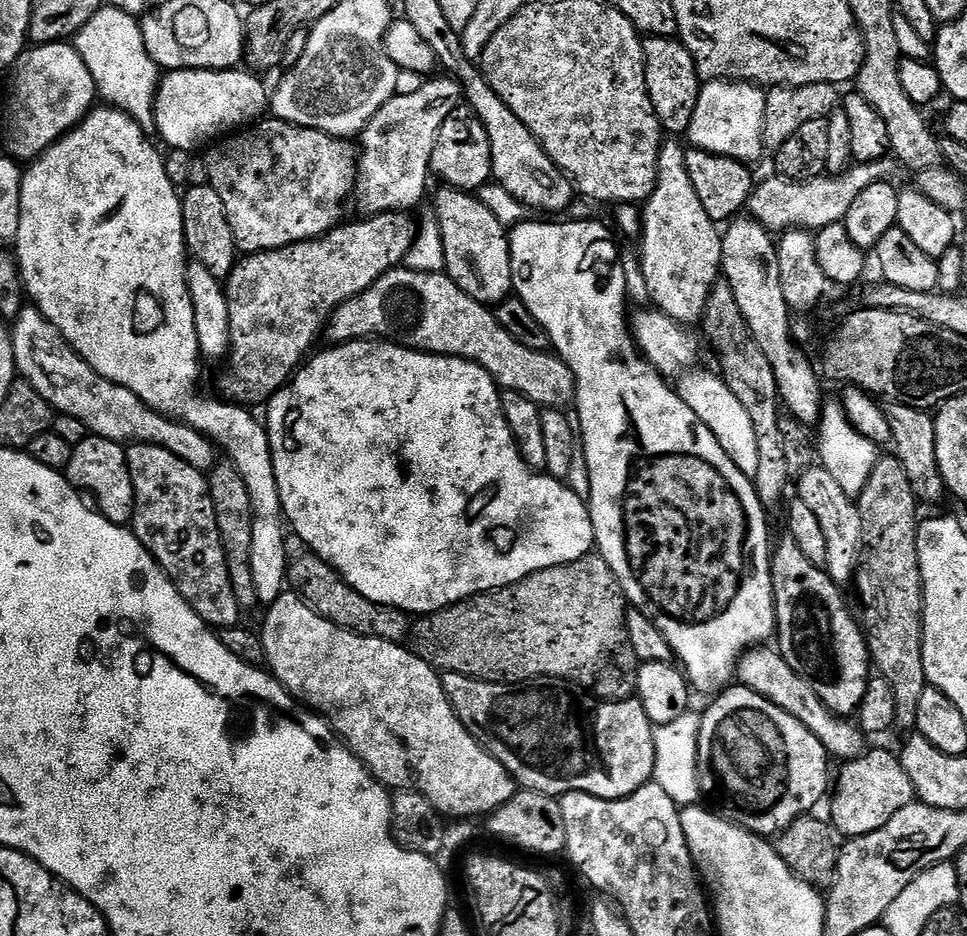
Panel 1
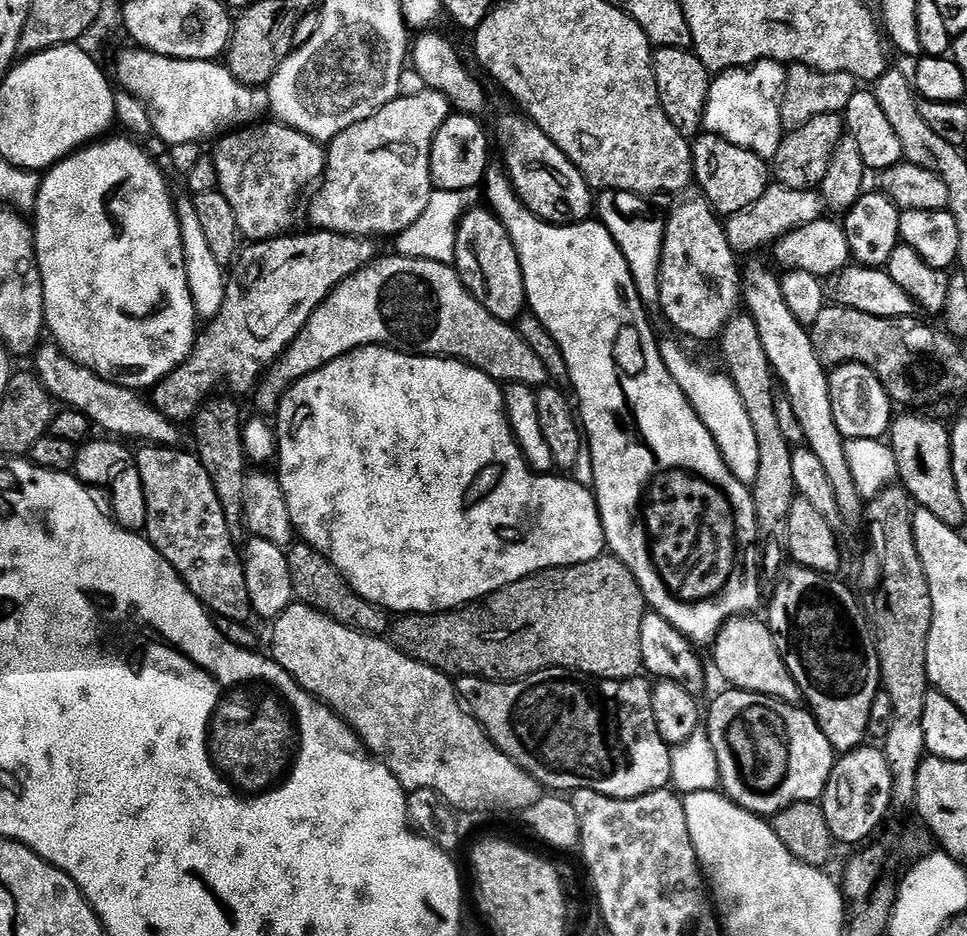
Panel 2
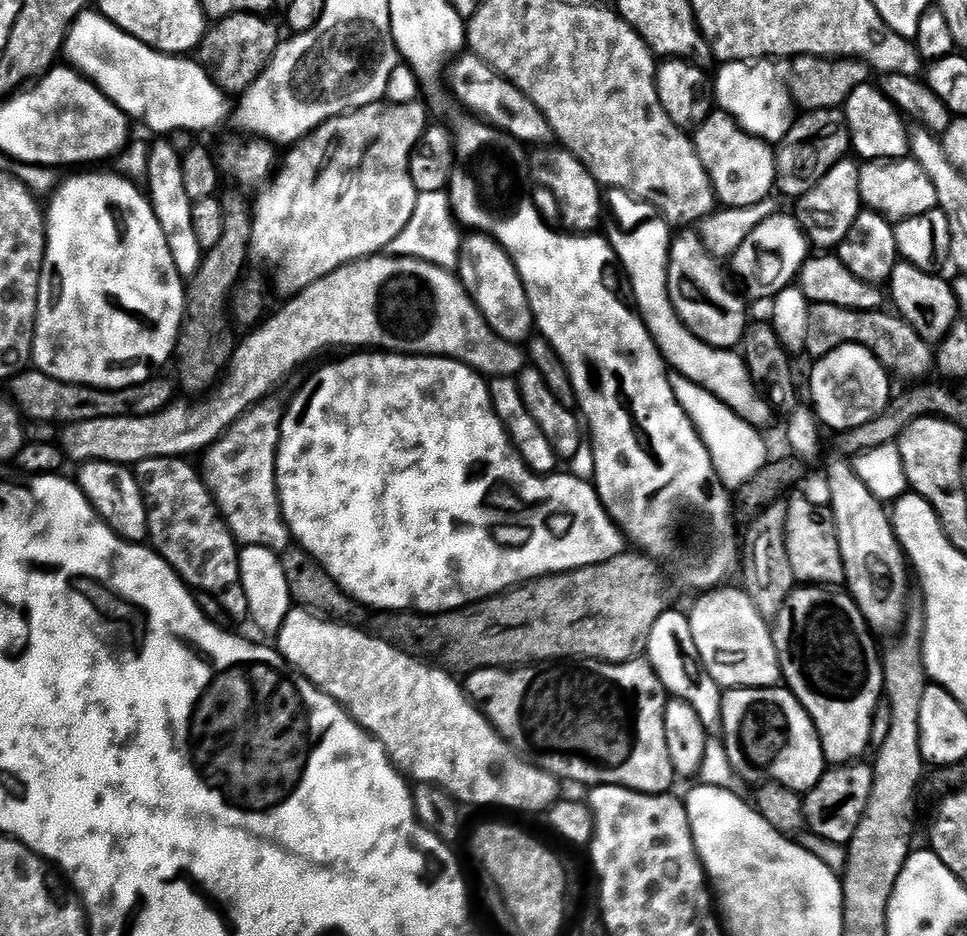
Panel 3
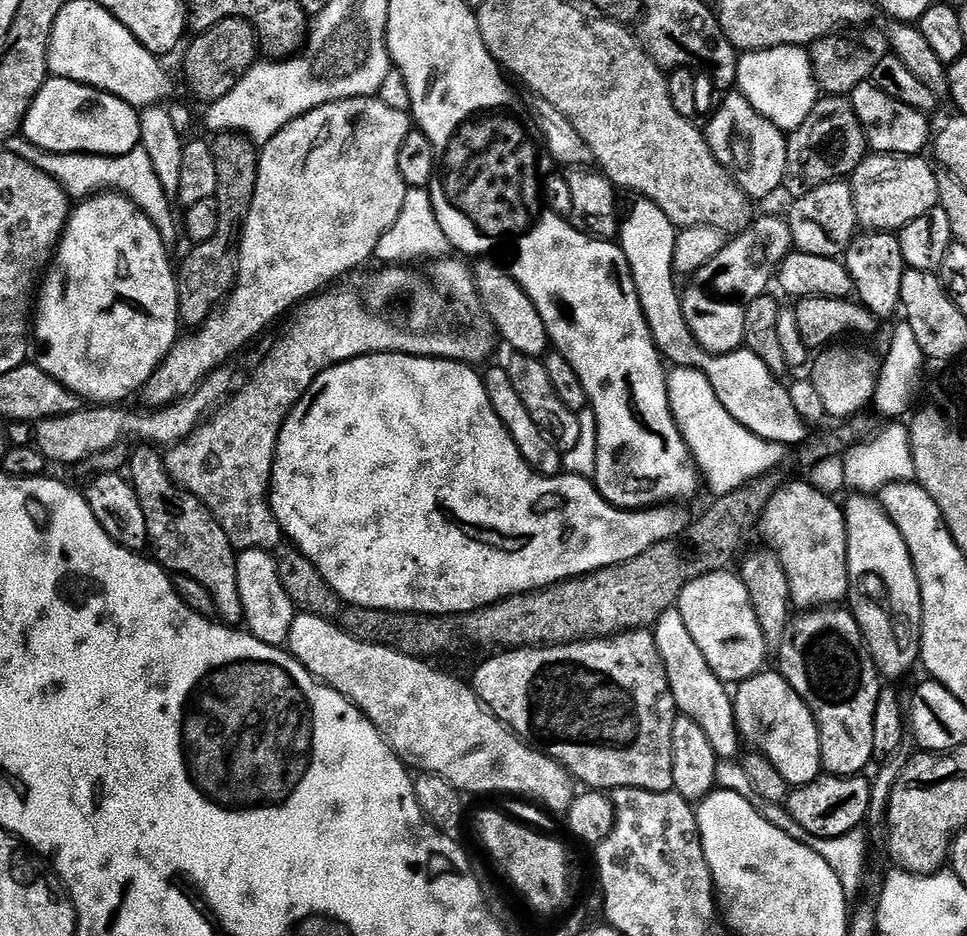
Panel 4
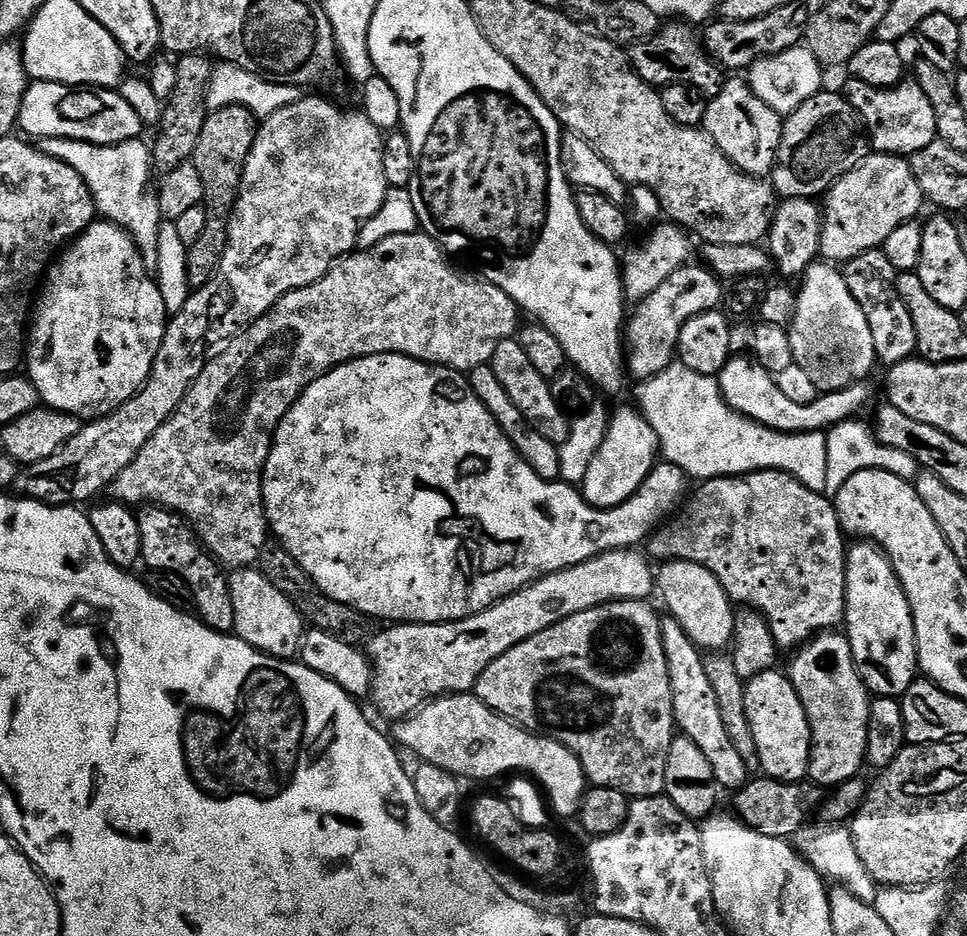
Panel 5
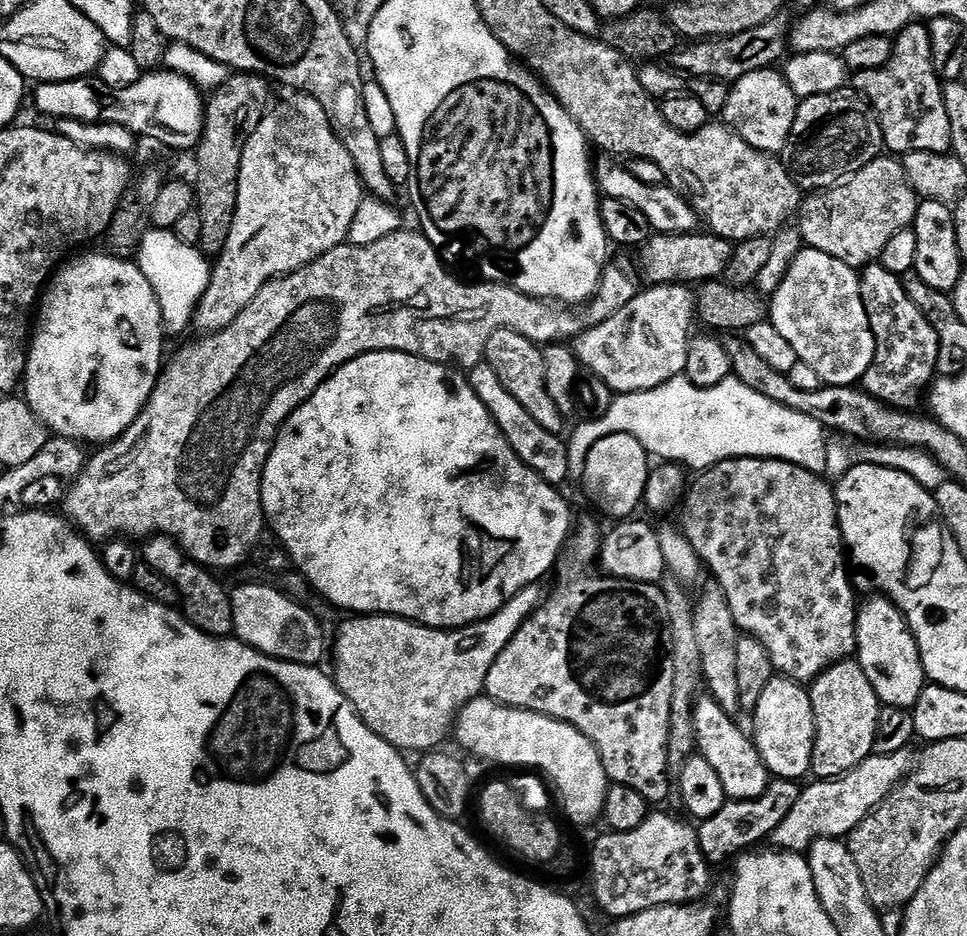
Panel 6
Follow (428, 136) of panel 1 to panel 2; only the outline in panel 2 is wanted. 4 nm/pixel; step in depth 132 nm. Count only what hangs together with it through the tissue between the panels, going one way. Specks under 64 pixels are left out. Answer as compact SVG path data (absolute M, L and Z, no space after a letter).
M426 90L422 94L414 94L414 98L399 95L370 118L342 130L342 134L334 137L326 148L324 175L319 185L320 196L324 199L324 213L320 216L319 227L330 232L341 232L344 236L392 238L418 222L434 191L428 165L432 139L448 115L448 99L442 94Z

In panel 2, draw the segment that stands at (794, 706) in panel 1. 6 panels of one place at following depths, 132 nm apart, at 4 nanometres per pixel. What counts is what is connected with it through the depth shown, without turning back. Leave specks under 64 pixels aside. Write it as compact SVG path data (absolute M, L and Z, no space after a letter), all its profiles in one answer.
M731 617L721 625L712 644L717 672L739 691L761 693L797 705L802 698L800 691L793 676L786 670L780 651L774 646L772 632L765 621L752 618Z

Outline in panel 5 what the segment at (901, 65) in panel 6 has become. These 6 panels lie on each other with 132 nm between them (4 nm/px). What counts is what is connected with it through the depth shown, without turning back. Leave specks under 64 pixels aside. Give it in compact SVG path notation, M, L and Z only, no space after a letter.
M849 79L846 99L852 111L868 127L868 136L872 139L871 151L885 156L903 156L911 158L915 152L932 144L938 136L936 110L928 93L916 82L901 82L893 88L875 88L866 86L866 82Z

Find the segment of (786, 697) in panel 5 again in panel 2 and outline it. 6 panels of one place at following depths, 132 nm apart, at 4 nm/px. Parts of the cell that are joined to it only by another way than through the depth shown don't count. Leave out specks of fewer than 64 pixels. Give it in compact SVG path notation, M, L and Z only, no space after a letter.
M727 690L706 708L706 727L710 745L718 762L719 787L738 807L761 818L770 818L786 805L819 801L832 773L834 750L816 725L811 711L761 693Z

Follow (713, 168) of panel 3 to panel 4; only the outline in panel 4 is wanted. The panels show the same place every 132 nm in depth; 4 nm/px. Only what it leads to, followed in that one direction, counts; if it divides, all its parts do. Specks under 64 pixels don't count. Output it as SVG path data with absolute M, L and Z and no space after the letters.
M732 90L727 93L728 96L720 104L720 109L708 120L706 127L706 139L714 158L727 170L732 180L739 186L748 197L753 201L764 200L771 192L776 192L780 188L780 183L785 183L786 177L790 172L790 159L788 156L788 136L774 122L770 122L750 102L743 96L739 90Z

